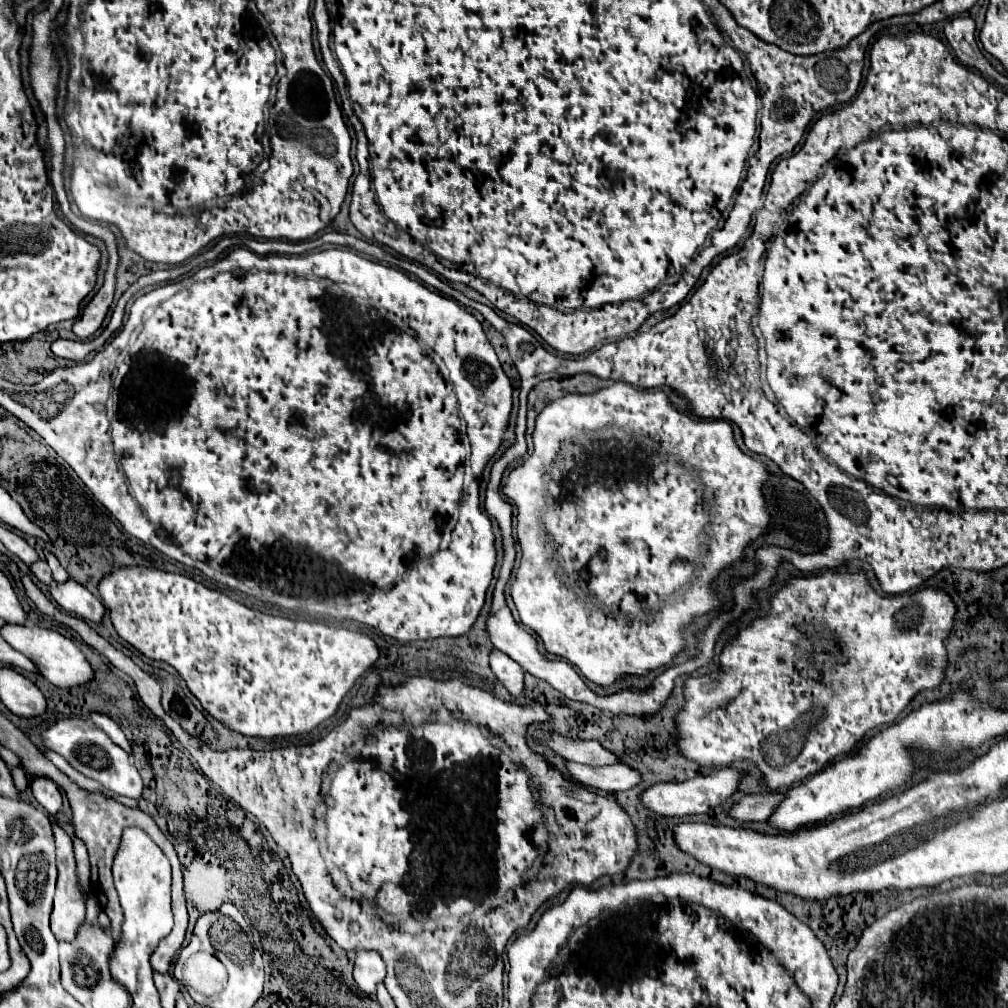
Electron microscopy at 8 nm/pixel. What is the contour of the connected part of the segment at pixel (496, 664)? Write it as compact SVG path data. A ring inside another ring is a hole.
M492 649L490 651L490 667L492 667L494 675L504 683L504 687L514 697L520 697L524 693L524 671L506 653L500 653L498 649Z

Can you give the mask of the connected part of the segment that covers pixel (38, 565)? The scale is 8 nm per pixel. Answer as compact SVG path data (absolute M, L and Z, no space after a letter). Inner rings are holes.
M40 559L40 561L32 563L32 565L30 565L30 571L32 571L32 573L34 573L34 577L36 577L38 581L42 581L42 583L50 583L50 581L52 581L50 567L48 567L48 563L46 563L44 559Z

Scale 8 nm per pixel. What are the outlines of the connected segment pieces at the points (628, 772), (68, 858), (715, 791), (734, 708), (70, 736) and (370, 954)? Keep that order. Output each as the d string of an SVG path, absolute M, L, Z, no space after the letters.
M568 763L568 771L578 783L596 787L600 791L628 791L640 783L640 773L628 765L588 767L580 763Z
M52 823L56 841L56 895L54 911L50 917L50 929L58 941L74 941L80 925L84 923L84 896L76 881L76 863L72 853L72 837L66 835L58 823Z
M724 767L724 769L718 769L718 771L712 771L708 775L698 775L694 779L688 779L684 783L658 783L658 785L652 785L648 787L642 797L640 797L640 803L648 809L652 809L654 813L658 815L664 815L664 817L686 817L686 815L700 815L700 813L706 813L714 807L718 807L720 803L724 803L726 799L730 799L736 791L738 791L738 785L740 785L740 779L742 779L742 773L734 767Z
M826 571L818 577L794 577L794 579L790 579L786 583L786 587L780 589L772 597L770 615L756 619L752 623L752 627L740 631L736 641L726 645L726 649L722 651L722 671L710 673L706 677L688 677L686 691L684 691L686 703L684 703L684 709L680 711L680 715L676 717L678 747L680 747L682 755L696 761L698 765L730 765L732 761L738 761L738 759L750 759L762 771L764 783L774 791L786 789L792 783L798 783L802 779L818 773L830 761L834 761L834 757L850 753L856 747L856 743L866 735L866 731L870 731L878 725L884 725L884 723L892 723L918 691L934 689L942 683L944 667L946 667L944 641L952 629L954 613L956 613L956 607L954 607L952 599L948 597L948 593L944 593L944 591L924 589L924 591L912 593L908 597L886 597L886 595L878 595L870 587L864 573L850 575L850 573Z
M72 717L72 719L58 719L58 721L54 725L50 725L46 731L40 733L46 749L56 751L76 771L80 771L84 777L90 777L90 779L102 783L106 789L110 789L110 791L114 791L118 795L140 799L140 795L142 795L142 779L140 779L138 769L134 767L134 763L130 761L130 757L128 757L128 753L124 749L120 749L102 729L98 729L96 725L92 725L86 719Z
M360 951L354 963L354 981L356 985L372 995L376 993L376 985L386 977L386 965L376 951Z

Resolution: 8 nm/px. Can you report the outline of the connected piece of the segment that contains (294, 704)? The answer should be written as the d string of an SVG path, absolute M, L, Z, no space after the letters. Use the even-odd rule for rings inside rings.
M132 565L128 569L120 567L120 569L114 569L112 573L108 573L108 577L100 579L98 591L100 591L102 603L104 603L104 607L106 607L108 615L110 615L110 621L112 621L116 633L126 643L130 643L136 651L140 651L144 657L148 657L152 661L162 661L162 663L168 663L170 667L174 667L178 671L178 675L186 681L186 685L192 691L192 695L202 703L202 707L216 721L220 721L228 729L232 729L236 733L242 733L242 735L271 739L274 737L296 736L298 733L306 733L306 731L314 729L316 725L320 725L322 721L326 721L328 717L332 717L336 713L342 697L352 689L352 685L356 683L356 679L366 669L370 669L374 665L374 661L378 659L378 647L376 647L376 643L368 635L364 635L364 633L348 631L344 627L330 627L330 625L326 625L322 621L294 621L294 619L284 615L266 615L266 612L246 607L246 605L242 605L242 603L226 597L224 593L208 589L206 585L202 585L202 583L198 583L198 581L186 577L186 575L180 575L180 573L166 573L162 569L142 567L142 565ZM238 665L242 669L246 669L248 677L242 677L242 673L238 671Z

